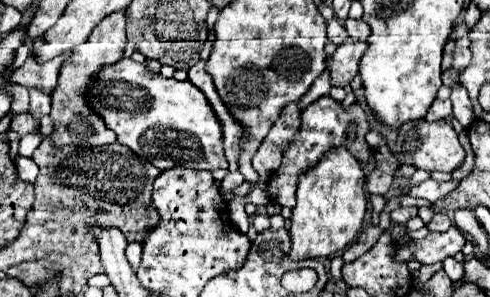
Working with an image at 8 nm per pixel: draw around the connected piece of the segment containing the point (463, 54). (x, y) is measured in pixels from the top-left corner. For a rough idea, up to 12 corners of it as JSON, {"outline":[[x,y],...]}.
{"outline":[[453,50],[453,68],[461,72],[471,62],[471,50]]}

